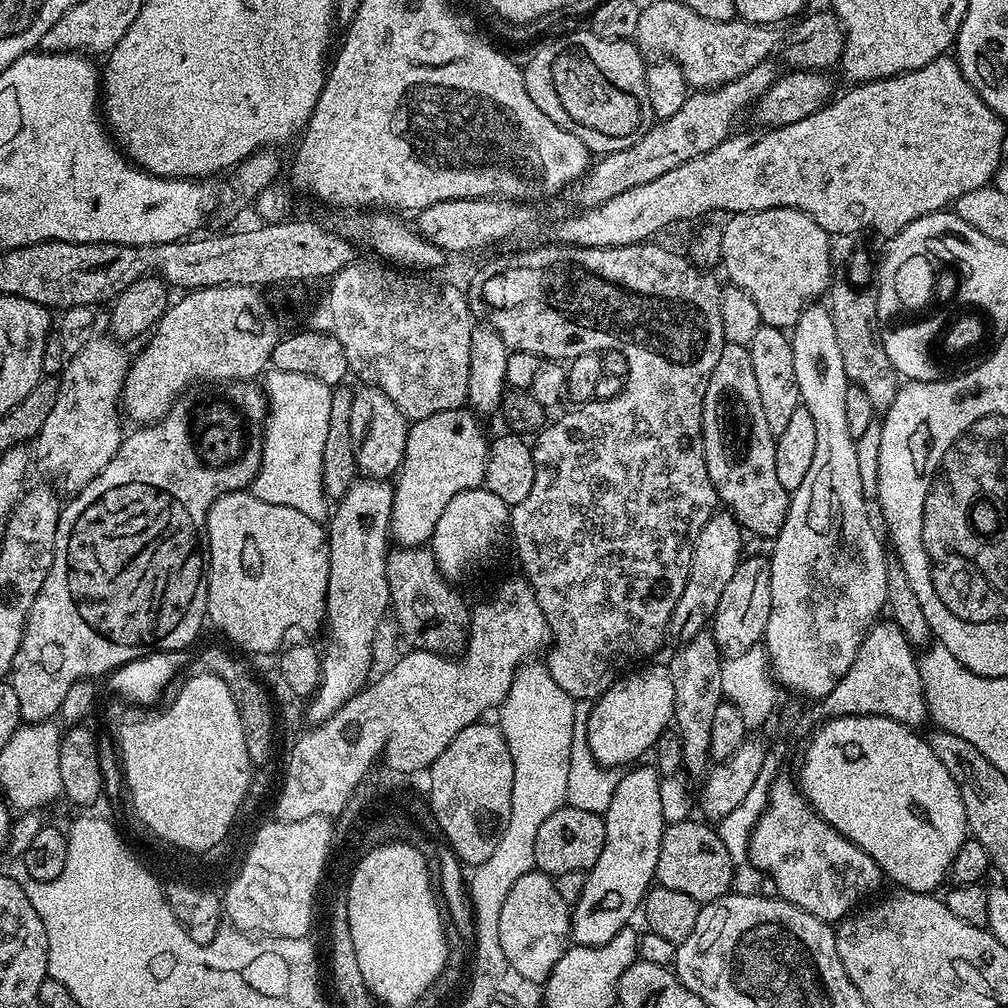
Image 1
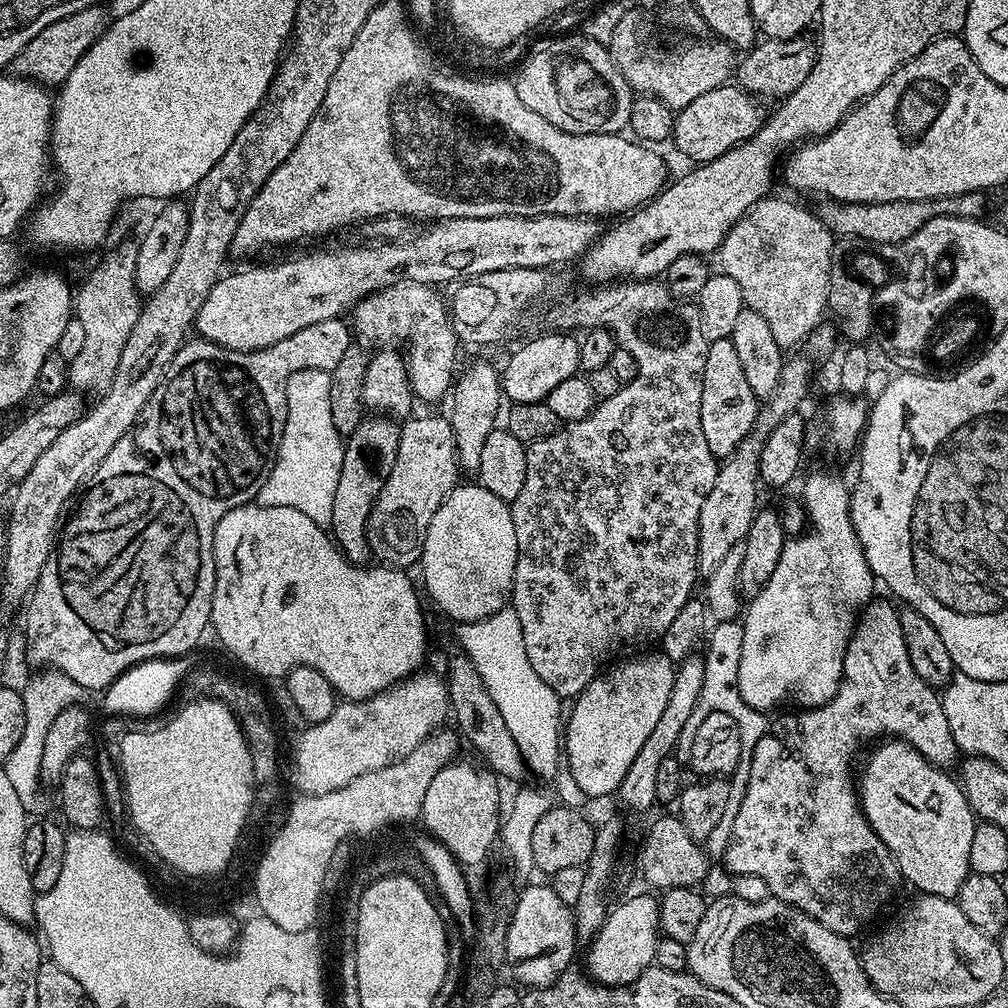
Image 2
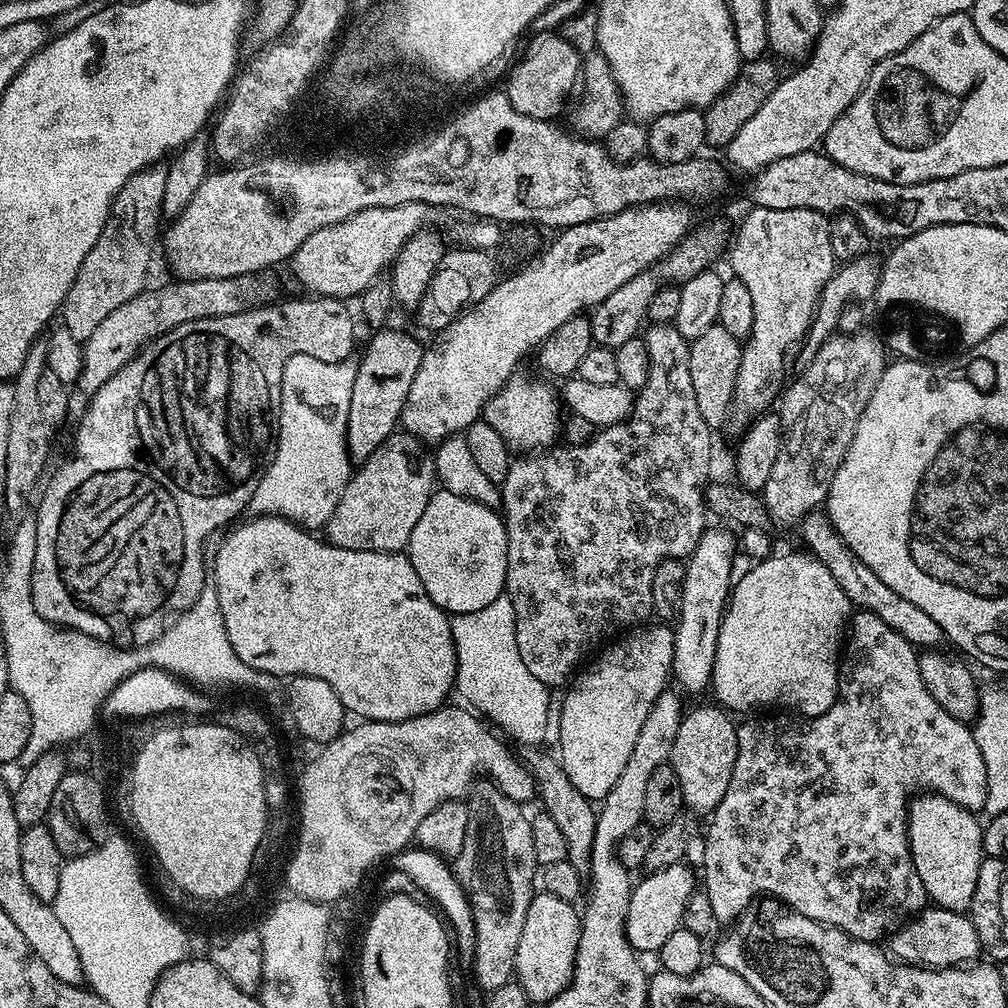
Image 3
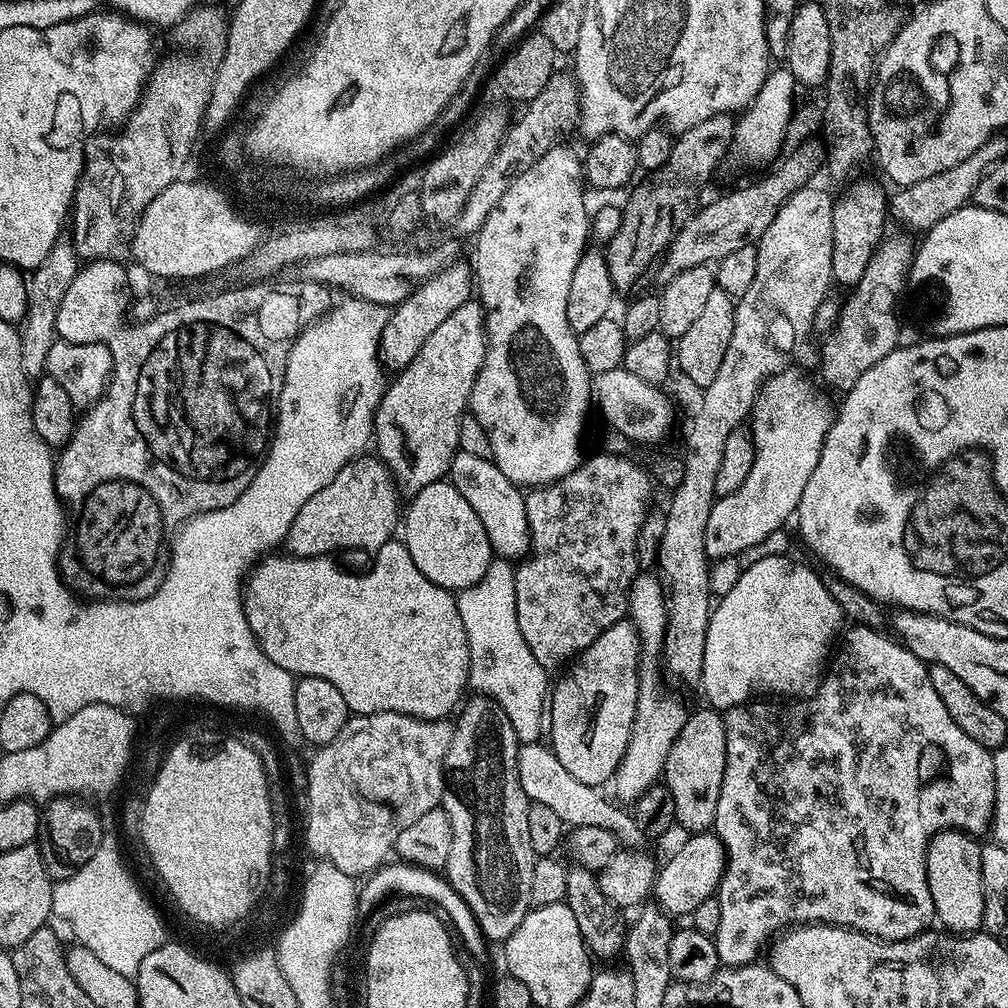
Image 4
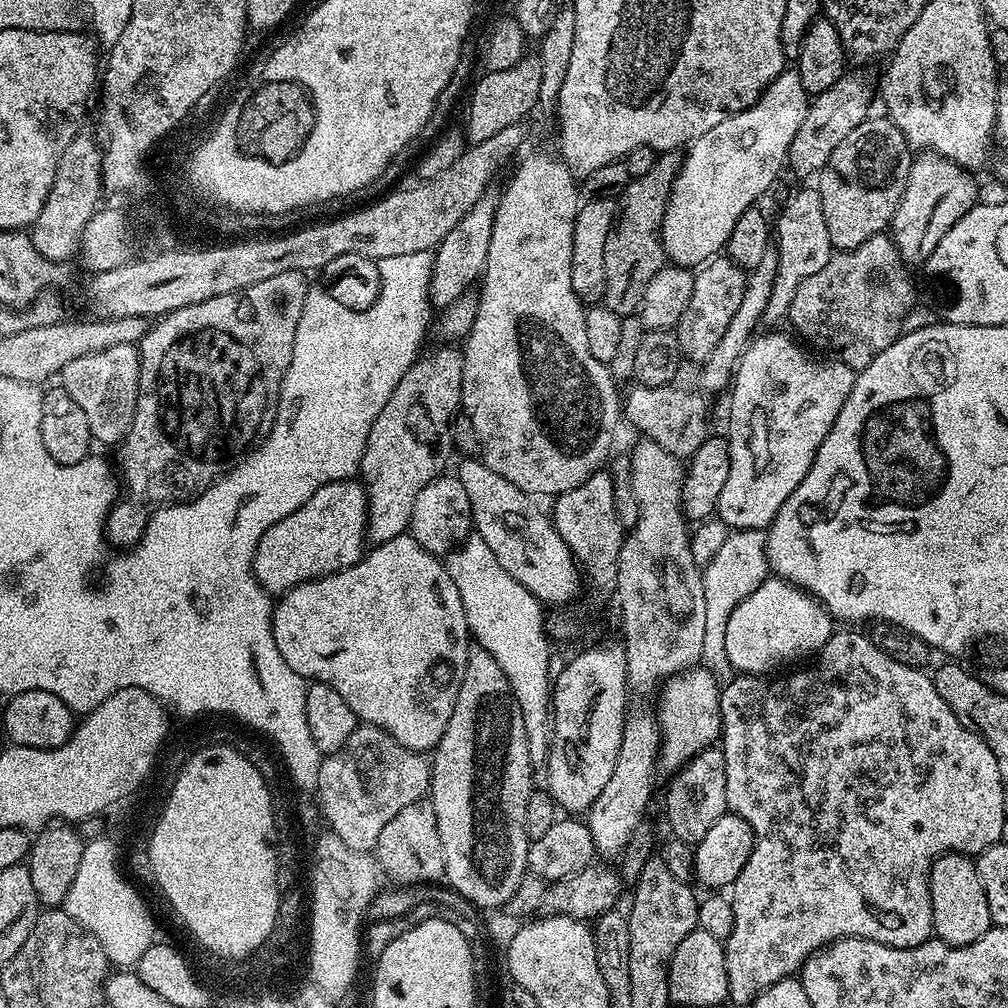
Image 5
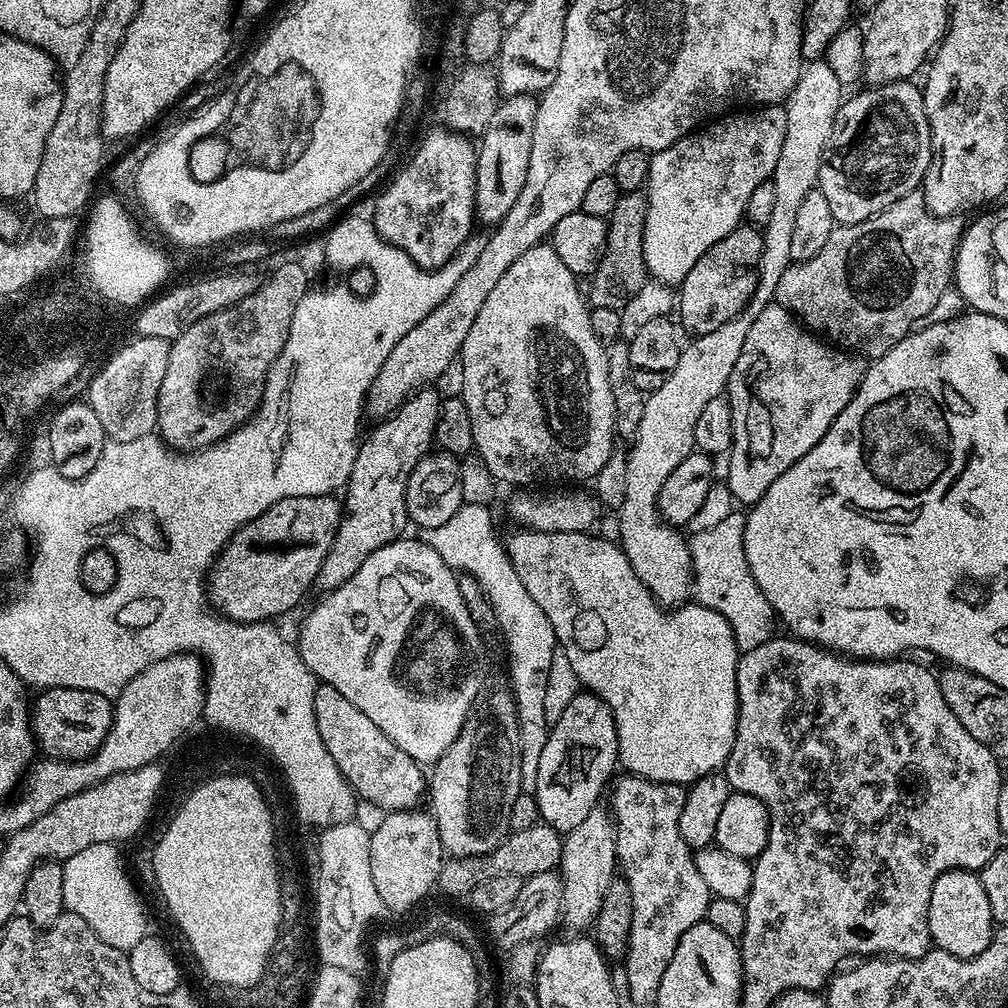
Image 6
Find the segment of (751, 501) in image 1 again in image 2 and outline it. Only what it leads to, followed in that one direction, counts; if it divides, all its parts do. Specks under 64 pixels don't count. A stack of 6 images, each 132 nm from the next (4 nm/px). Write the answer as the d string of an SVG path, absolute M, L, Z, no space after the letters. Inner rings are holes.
M731 339L711 341L706 354L706 370L702 374L702 434L706 434L706 442L716 457L730 455L738 442L746 438L757 411L758 397L750 390L750 382L746 382Z

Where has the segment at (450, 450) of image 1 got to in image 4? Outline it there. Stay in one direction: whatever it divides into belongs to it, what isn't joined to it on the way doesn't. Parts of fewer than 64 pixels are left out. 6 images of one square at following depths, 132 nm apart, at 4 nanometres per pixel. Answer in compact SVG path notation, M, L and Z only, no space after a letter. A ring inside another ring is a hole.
M372 454L351 460L326 486L302 506L288 531L286 548L293 556L336 554L339 548L380 548L397 535L402 520L402 496L384 461Z

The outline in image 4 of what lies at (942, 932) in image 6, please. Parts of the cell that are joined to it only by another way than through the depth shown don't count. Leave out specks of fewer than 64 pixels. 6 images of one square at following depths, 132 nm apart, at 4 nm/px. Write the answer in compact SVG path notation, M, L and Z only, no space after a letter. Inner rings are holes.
M949 830L946 832L940 832L936 836L933 836L931 842L928 843L928 853L926 854L926 874L928 875L928 881L930 882L930 898L934 898L934 910L936 911L935 919L941 920L943 927L952 934L976 934L984 927L984 887L982 886L982 862L980 861L980 849L982 847L981 841L975 835L967 832L958 832L955 830Z

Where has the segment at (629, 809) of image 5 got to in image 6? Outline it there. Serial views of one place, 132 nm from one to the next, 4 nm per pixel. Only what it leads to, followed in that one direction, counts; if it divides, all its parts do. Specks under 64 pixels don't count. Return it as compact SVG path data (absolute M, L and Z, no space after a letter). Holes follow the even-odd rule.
M598 806L586 814L586 819L574 830L563 837L563 850L558 865L560 877L564 880L564 910L563 923L569 924L572 930L591 929L596 921L598 906L602 906L602 898L610 886L610 882L617 875L618 861L616 858L616 822L612 819L611 811L607 807Z

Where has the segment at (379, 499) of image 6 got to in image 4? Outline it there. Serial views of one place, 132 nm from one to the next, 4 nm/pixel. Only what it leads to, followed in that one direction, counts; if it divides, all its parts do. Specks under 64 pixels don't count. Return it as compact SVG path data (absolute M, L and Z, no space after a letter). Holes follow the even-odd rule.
M473 298L466 301L426 342L422 342L422 350L407 366L399 369L396 381L389 383L384 390L384 397L376 407L376 423L374 425L375 455L384 461L397 489L405 497L417 496L422 489L434 482L445 479L452 471L452 459L460 451L458 442L458 426L460 419L470 408L474 382L482 370L484 355L488 349L488 337L484 330L486 313L479 301Z

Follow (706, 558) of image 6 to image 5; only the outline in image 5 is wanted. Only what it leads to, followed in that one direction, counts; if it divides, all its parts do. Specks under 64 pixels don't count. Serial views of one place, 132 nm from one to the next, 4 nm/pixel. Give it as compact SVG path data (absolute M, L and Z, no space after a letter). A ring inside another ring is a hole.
M738 528L729 531L722 546L718 546L714 558L710 558L710 562L703 565L702 575L706 594L704 651L708 656L720 658L724 654L726 622L730 622L730 614L734 612L734 606L738 606L738 602L750 598L750 594L754 594L754 590L758 590L758 586L762 586L762 582L769 579L770 569L765 533L759 528L754 530Z

